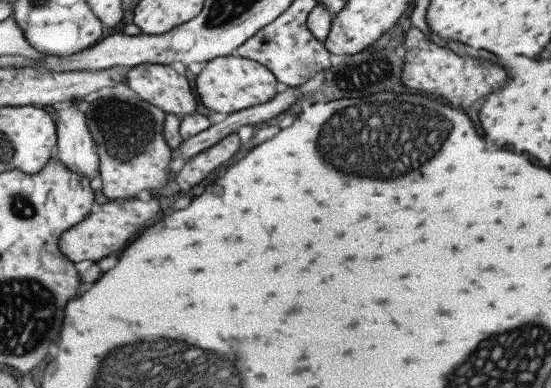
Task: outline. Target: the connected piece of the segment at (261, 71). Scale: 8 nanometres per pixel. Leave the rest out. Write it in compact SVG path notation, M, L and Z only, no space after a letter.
M237 55L217 57L209 61L201 75L197 77L197 93L201 101L215 113L233 113L251 105L269 101L275 95L275 79L259 62L243 59Z

